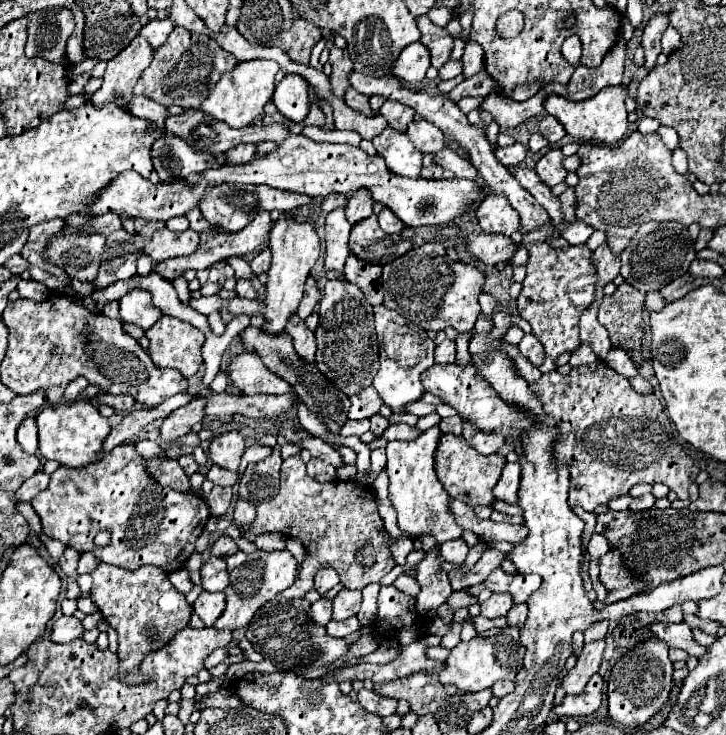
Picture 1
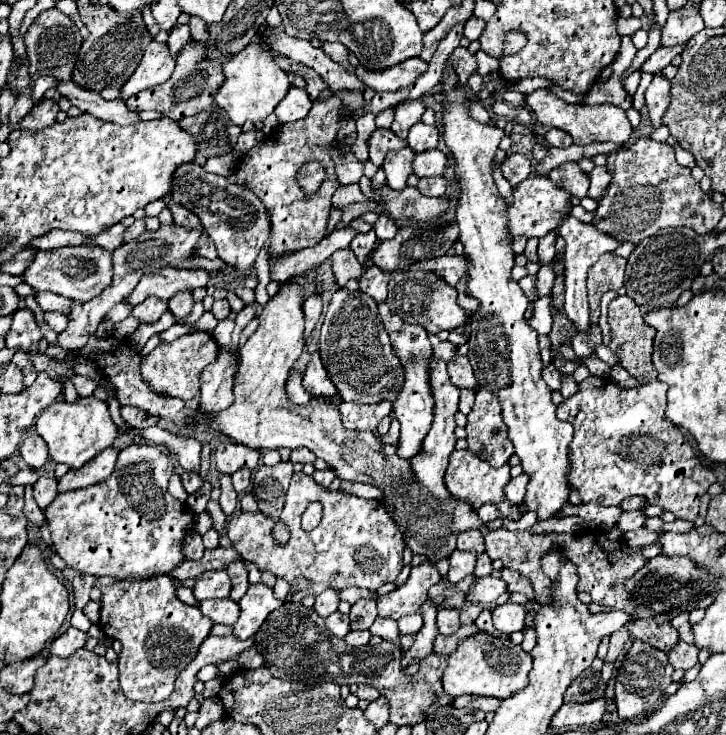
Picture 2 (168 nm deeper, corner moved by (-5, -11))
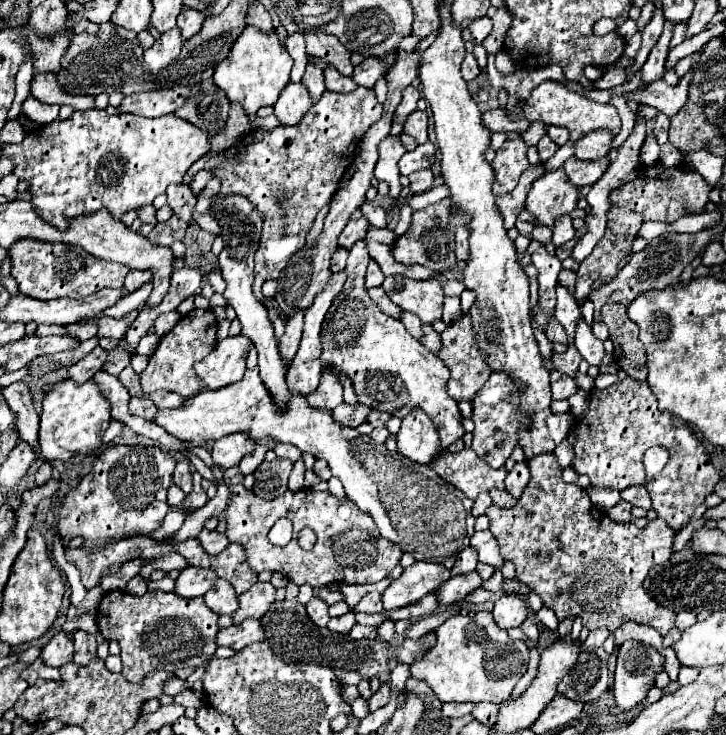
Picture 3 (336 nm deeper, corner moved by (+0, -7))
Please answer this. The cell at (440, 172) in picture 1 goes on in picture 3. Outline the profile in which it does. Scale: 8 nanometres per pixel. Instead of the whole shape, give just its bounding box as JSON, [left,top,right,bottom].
[409,169,433,193]

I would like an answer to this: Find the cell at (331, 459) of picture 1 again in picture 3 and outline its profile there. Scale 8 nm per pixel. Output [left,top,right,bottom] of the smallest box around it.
[273,443,301,461]

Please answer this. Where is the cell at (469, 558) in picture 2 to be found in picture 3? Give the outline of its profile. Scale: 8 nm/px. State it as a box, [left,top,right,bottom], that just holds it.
[451,547,477,575]

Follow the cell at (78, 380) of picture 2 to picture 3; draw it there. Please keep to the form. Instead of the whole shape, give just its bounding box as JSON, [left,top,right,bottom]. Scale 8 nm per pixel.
[69,347,107,383]

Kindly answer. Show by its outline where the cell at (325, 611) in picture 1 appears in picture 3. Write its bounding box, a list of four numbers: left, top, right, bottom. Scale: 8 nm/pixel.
[327,611,355,635]

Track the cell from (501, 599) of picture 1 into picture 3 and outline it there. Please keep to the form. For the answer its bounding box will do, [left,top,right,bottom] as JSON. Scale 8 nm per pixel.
[493,595,527,629]

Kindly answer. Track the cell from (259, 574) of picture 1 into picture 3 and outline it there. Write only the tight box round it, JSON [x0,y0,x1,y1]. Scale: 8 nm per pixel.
[233,583,275,625]

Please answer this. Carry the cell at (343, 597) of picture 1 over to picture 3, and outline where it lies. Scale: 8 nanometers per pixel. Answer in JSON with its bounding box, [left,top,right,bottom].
[353,593,383,613]

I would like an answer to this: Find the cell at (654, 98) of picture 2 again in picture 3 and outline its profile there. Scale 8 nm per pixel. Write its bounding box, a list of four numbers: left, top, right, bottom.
[653,111,669,145]

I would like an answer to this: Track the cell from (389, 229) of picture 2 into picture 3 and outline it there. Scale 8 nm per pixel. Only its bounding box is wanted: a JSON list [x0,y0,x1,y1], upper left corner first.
[361,203,387,227]

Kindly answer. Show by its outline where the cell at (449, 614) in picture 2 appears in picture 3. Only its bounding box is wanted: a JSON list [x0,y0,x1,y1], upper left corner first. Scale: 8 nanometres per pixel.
[411,611,529,703]

